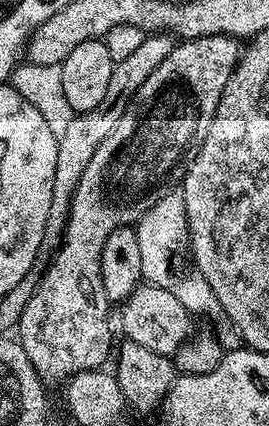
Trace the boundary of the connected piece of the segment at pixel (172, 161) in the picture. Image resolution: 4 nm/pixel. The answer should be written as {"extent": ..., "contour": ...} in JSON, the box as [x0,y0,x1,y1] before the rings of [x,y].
{"extent":[17,36,240,382],"contour":[[[202,36],[176,43],[169,58],[145,78],[145,86],[137,90],[131,105],[125,114],[121,114],[121,122],[113,126],[113,134],[109,134],[109,138],[97,146],[97,154],[89,158],[89,166],[85,166],[69,206],[63,239],[54,249],[51,265],[42,269],[33,298],[25,302],[25,310],[17,325],[18,342],[44,382],[66,382],[79,372],[94,372],[102,369],[106,360],[108,363],[113,352],[113,316],[107,313],[109,301],[101,278],[101,250],[105,250],[105,238],[109,238],[113,230],[138,224],[145,212],[166,192],[172,191],[174,184],[171,183],[174,180],[176,183],[177,177],[182,178],[189,170],[197,158],[197,150],[201,150],[201,142],[205,142],[205,134],[209,134],[209,122],[213,122],[217,102],[221,102],[221,94],[240,55],[240,41],[233,36]]]}

